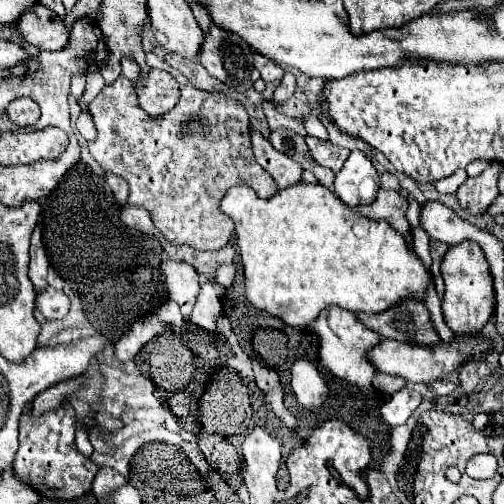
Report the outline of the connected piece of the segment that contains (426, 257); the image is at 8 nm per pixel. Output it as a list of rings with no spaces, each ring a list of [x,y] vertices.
[[[418,226],[418,228],[412,230],[412,246],[414,246],[414,252],[422,258],[424,266],[430,270],[430,264],[432,264],[432,258],[430,258],[430,254],[428,254],[430,238],[426,236],[426,232],[422,232],[422,226]]]

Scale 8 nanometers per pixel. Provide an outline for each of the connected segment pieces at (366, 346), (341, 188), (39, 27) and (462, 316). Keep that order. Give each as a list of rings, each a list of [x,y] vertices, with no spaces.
[[[326,308],[326,312],[322,312],[318,320],[314,320],[312,328],[320,336],[320,364],[324,368],[328,368],[334,376],[344,378],[352,384],[360,384],[362,380],[366,384],[372,384],[376,368],[368,358],[368,350],[382,340],[378,332],[366,328],[352,312],[346,312],[342,308]]]
[[[354,150],[344,162],[342,170],[336,174],[334,192],[350,208],[372,204],[376,200],[378,172],[360,150]]]
[[[40,6],[34,12],[26,12],[18,20],[20,36],[40,50],[60,50],[68,44],[68,30],[62,18]]]
[[[464,240],[460,244],[450,246],[448,252],[442,256],[440,272],[446,284],[446,294],[442,300],[442,314],[446,324],[456,334],[478,334],[496,308],[494,280],[482,248],[472,240]]]

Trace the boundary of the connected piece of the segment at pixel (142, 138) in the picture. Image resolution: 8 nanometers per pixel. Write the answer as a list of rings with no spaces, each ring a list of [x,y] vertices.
[[[146,54],[146,63],[150,68],[157,68],[169,72],[180,84],[180,100],[178,104],[158,116],[150,118],[140,106],[136,98],[136,90],[126,76],[118,76],[114,84],[104,86],[100,94],[88,104],[96,126],[96,140],[88,142],[90,154],[100,162],[104,170],[122,176],[130,186],[128,204],[130,206],[144,206],[152,214],[154,226],[164,234],[170,244],[186,244],[196,250],[220,250],[226,246],[234,236],[234,222],[224,216],[220,210],[220,200],[224,194],[238,184],[248,184],[260,198],[270,198],[278,192],[274,178],[256,162],[250,144],[250,122],[244,106],[228,96],[218,92],[204,92],[194,88],[176,69],[160,60],[156,54]]]

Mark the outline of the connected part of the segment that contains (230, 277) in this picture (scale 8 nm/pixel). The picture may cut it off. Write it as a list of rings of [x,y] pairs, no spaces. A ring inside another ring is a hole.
[[[222,264],[218,270],[216,270],[216,280],[228,288],[232,282],[234,282],[234,266],[232,264]]]

